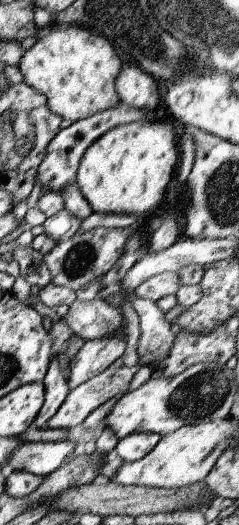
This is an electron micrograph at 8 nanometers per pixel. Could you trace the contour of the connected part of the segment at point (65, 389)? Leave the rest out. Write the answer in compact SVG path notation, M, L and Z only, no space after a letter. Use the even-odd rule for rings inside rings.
M55 357L51 360L50 368L46 373L43 384L45 386L44 402L34 421L34 425L38 428L45 427L45 424L47 424L63 405L70 392L67 379L61 372L58 359Z

